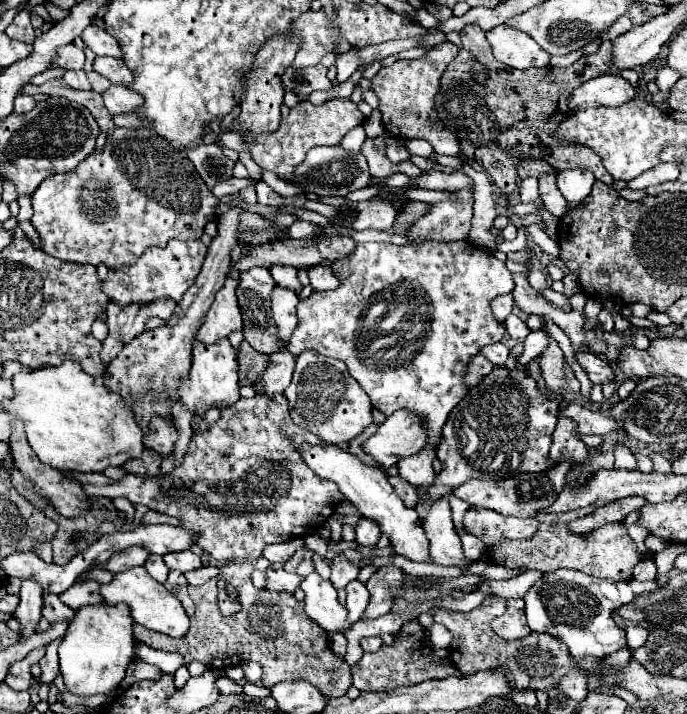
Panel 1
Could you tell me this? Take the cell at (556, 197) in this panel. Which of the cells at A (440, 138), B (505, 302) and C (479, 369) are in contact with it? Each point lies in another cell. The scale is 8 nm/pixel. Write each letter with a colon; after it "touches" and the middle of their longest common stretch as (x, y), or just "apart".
A: apart
B: apart
C: apart

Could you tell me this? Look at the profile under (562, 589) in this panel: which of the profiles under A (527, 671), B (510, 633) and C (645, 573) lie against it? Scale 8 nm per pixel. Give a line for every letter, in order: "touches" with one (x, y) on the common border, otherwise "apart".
A: touches (561, 641)
B: touches (525, 615)
C: touches (644, 581)

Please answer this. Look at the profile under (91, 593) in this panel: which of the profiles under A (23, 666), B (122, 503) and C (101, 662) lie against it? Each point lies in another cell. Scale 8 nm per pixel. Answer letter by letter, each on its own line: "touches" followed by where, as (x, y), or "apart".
A: apart
B: apart
C: touches (89, 604)

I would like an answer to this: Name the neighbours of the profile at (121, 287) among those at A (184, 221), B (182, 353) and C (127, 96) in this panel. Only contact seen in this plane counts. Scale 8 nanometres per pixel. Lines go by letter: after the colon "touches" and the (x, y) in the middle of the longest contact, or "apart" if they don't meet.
A: touches (154, 246)
B: touches (196, 277)
C: apart

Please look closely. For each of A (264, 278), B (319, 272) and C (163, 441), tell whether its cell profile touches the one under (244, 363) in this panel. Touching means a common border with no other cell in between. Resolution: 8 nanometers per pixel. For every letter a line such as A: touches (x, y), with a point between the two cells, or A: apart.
A: touches (255, 349)
B: apart
C: apart

